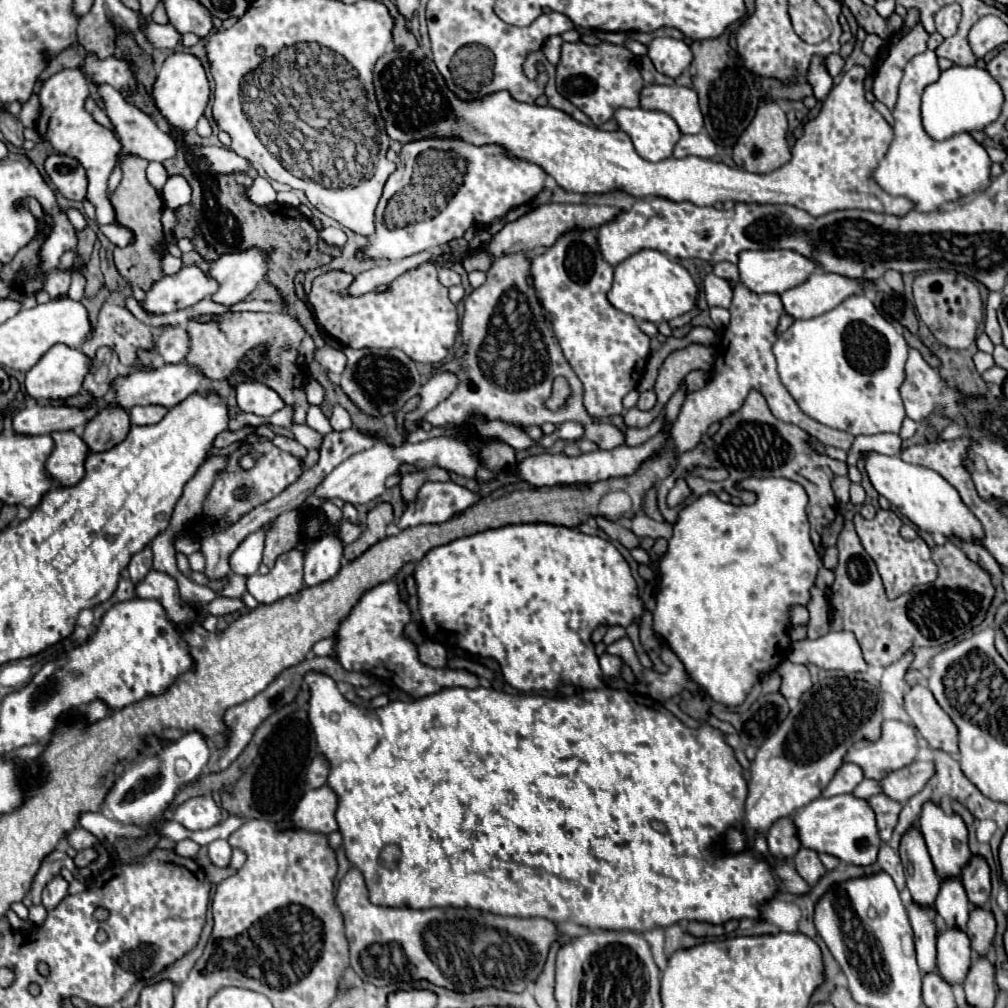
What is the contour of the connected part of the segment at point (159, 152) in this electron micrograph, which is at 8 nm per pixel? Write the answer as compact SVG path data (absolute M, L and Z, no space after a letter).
M91 82L91 88L95 88L95 92L101 96L103 104L105 104L105 114L109 116L109 120L115 128L115 134L121 142L121 152L117 156L117 164L109 178L109 190L115 190L117 184L121 182L121 158L123 156L139 156L149 162L163 162L167 158L173 158L175 142L169 134L159 130L159 126L153 122L153 118L149 118L145 112L141 112L135 104L127 104L127 100L117 90L113 90L109 84L93 84Z

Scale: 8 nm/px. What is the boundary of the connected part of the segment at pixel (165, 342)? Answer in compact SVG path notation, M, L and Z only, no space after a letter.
M165 328L159 340L155 342L155 348L165 360L165 364L185 362L189 354L189 334L183 328Z

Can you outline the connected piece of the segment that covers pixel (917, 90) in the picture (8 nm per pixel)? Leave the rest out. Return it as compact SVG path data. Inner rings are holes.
M925 50L913 56L907 66L903 80L899 84L897 104L893 108L893 132L895 138L887 156L879 162L873 172L875 182L891 196L907 196L915 202L915 210L919 212L935 212L945 208L949 202L959 202L965 196L975 196L985 186L989 186L989 166L991 160L981 144L977 144L971 134L959 134L957 138L945 142L933 142L923 126L921 126L921 90L937 80L939 74L937 56L933 50Z

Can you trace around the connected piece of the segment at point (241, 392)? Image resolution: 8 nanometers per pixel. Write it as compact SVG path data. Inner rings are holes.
M259 382L239 384L237 386L237 404L243 412L253 412L257 416L271 416L285 406L273 390L269 390L267 386L261 386Z

